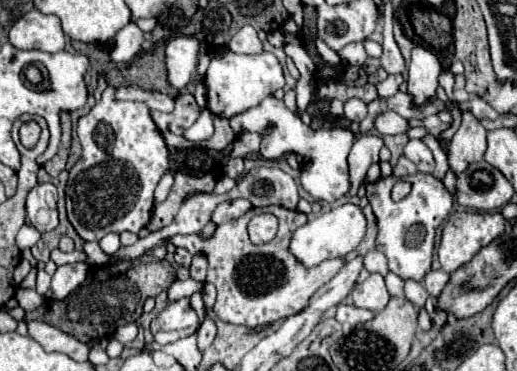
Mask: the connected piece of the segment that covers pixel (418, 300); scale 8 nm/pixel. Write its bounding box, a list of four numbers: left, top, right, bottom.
[405,281,427,307]

